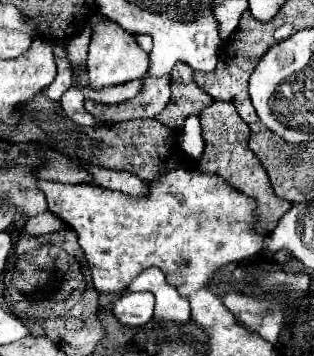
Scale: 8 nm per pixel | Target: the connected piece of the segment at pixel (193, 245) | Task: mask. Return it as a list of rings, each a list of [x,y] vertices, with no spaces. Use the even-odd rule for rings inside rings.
[[[184,167],[162,173],[160,181],[150,185],[152,193],[144,201],[92,185],[38,181],[38,189],[44,193],[48,209],[78,233],[94,287],[100,293],[124,293],[138,273],[156,265],[166,273],[170,285],[190,297],[208,283],[216,269],[256,255],[264,243],[264,237],[252,231],[256,203],[250,197],[230,189],[220,177]]]

